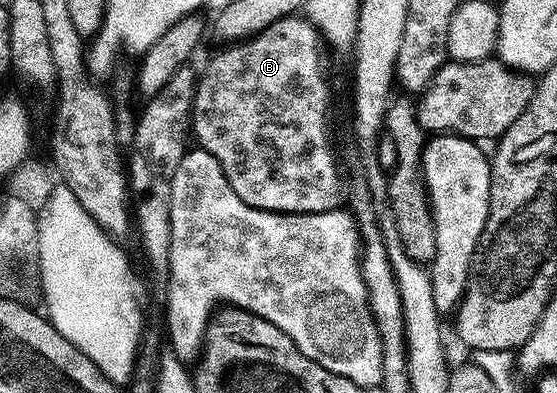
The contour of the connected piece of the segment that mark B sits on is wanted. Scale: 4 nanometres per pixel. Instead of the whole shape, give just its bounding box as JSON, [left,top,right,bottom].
[191,16,341,214]

